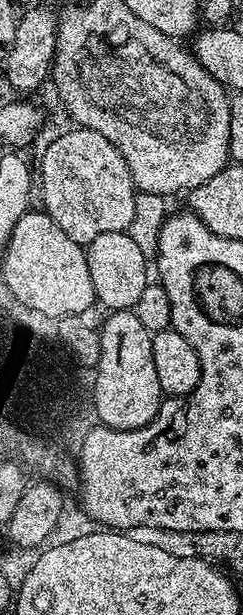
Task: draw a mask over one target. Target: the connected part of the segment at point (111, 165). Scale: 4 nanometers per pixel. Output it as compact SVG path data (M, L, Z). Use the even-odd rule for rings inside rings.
M72 128L69 134L56 138L44 150L44 159L38 166L38 186L44 189L43 209L57 224L77 240L91 240L102 232L115 230L127 231L128 225L134 220L134 208L138 191L132 179L126 160L118 152L106 136L93 130Z

